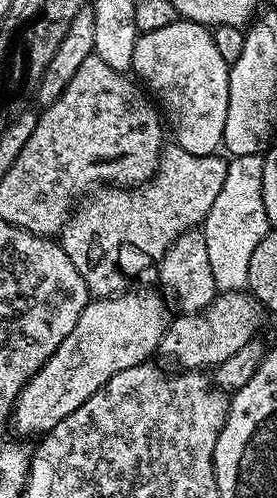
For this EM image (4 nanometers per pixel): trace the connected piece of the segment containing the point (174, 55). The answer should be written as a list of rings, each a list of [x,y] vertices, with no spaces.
[[[179,20],[147,34],[139,33],[138,43],[134,46],[132,70],[133,73],[138,73],[137,81],[156,99],[168,123],[169,133],[170,130],[174,133],[173,141],[177,149],[187,150],[193,154],[213,154],[222,146],[224,120],[228,116],[230,66],[224,60],[224,56],[220,56],[214,43],[213,33],[207,27],[201,26],[199,22]]]

